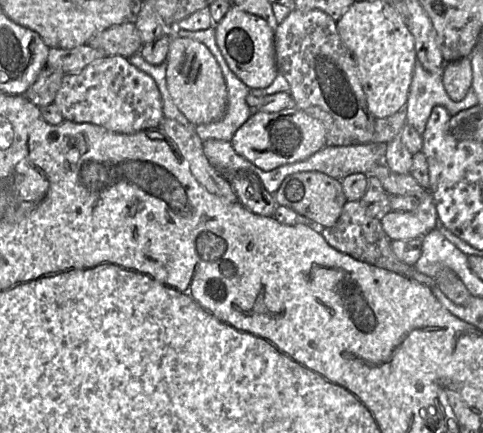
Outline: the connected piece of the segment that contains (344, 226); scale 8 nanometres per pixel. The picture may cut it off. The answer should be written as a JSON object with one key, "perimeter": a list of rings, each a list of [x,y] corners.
{"perimeter":[[[360,200],[347,201],[343,206],[337,222],[328,228],[319,229],[327,243],[340,252],[351,257],[384,268],[406,277],[413,277],[415,266],[400,261],[391,248],[392,239],[385,233],[381,221],[368,214],[364,202]]]}

